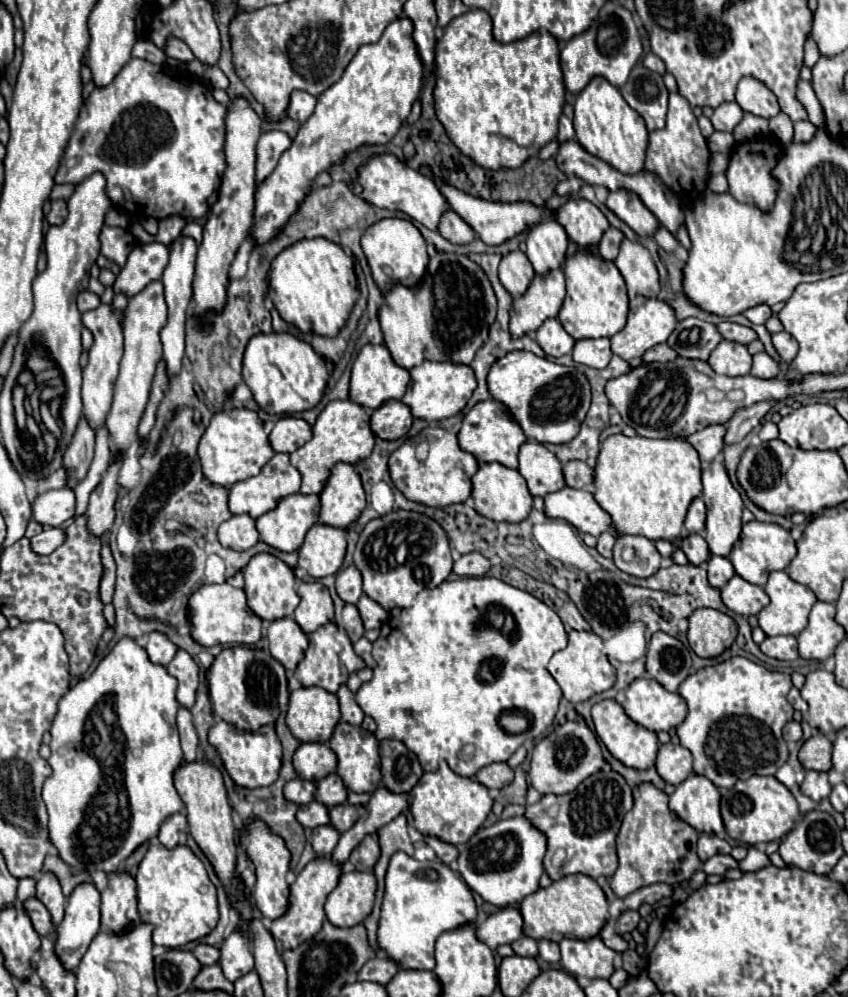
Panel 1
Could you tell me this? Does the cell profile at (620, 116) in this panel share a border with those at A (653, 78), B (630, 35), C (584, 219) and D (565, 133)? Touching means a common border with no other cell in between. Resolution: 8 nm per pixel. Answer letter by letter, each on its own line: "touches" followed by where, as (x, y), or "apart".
A: touches (634, 109)
B: touches (601, 77)
C: apart
D: touches (573, 123)

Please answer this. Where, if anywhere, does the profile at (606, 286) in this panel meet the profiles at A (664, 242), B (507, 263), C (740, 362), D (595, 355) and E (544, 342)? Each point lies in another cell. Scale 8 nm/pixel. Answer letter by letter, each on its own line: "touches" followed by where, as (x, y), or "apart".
A: apart
B: apart
C: apart
D: touches (592, 338)
E: touches (564, 329)

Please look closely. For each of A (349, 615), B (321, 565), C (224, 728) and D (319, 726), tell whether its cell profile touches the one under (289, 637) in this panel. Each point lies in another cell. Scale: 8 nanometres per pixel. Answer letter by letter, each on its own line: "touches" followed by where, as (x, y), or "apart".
A: apart
B: apart
C: apart
D: apart

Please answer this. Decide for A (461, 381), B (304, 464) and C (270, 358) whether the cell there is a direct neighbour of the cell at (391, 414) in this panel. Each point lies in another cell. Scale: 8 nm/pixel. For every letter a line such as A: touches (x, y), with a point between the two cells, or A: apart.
A: touches (408, 408)
B: touches (370, 425)
C: apart

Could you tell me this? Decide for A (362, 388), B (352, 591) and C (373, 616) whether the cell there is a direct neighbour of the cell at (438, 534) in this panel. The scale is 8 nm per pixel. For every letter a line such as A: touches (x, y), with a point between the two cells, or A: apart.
A: apart
B: touches (361, 577)
C: touches (376, 602)

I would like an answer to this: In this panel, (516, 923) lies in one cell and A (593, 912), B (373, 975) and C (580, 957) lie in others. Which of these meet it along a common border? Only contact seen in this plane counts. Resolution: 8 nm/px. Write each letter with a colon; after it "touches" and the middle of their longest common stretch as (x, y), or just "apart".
A: touches (522, 919)
B: apart
C: apart

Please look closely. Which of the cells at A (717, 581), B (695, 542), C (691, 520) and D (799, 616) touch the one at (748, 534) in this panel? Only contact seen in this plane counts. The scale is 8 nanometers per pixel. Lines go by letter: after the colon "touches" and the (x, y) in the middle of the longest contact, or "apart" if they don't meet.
A: touches (732, 565)
B: apart
C: apart
D: touches (771, 573)

